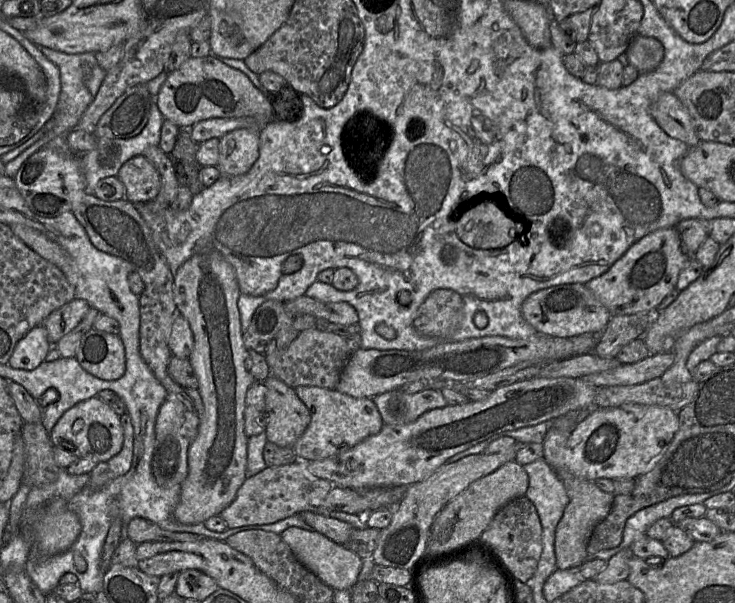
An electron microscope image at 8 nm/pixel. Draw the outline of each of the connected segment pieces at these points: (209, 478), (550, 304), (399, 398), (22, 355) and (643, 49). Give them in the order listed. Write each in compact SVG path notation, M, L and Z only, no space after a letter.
M218 252L193 255L174 275L174 301L178 312L191 327L194 346L189 361L196 374L198 391L203 402L198 433L188 449L188 474L181 484L181 494L174 511L175 519L182 524L204 523L212 516L218 516L236 497L237 491L246 479L247 444L244 412L247 390L256 382L246 368L248 349L243 342L238 299L241 295L235 271Z
M571 283L540 289L530 294L521 305L524 319L539 334L571 337L581 334L601 334L611 313L583 283Z
M428 388L413 394L395 389L375 396L373 401L386 425L408 424L429 410L448 405L441 390Z
M38 325L18 341L8 365L15 369L34 370L45 361L51 346L45 327Z
M636 34L625 51L630 66L639 73L655 70L664 57L664 47L660 41Z

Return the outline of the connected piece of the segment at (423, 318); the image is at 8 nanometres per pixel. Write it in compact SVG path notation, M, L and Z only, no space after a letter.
M451 289L432 291L420 305L413 325L424 336L449 338L458 329L463 317L463 299Z

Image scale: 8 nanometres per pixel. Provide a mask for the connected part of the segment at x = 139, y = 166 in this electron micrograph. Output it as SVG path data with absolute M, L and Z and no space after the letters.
M139 155L126 161L117 174L125 186L125 198L131 203L152 201L161 189L161 178L155 166Z

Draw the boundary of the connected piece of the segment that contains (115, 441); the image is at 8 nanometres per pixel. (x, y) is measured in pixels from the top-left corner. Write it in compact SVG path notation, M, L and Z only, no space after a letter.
M98 397L81 401L68 409L49 433L54 447L62 446L74 452L78 458L87 458L96 463L108 461L118 454L123 446L124 432L118 415Z

